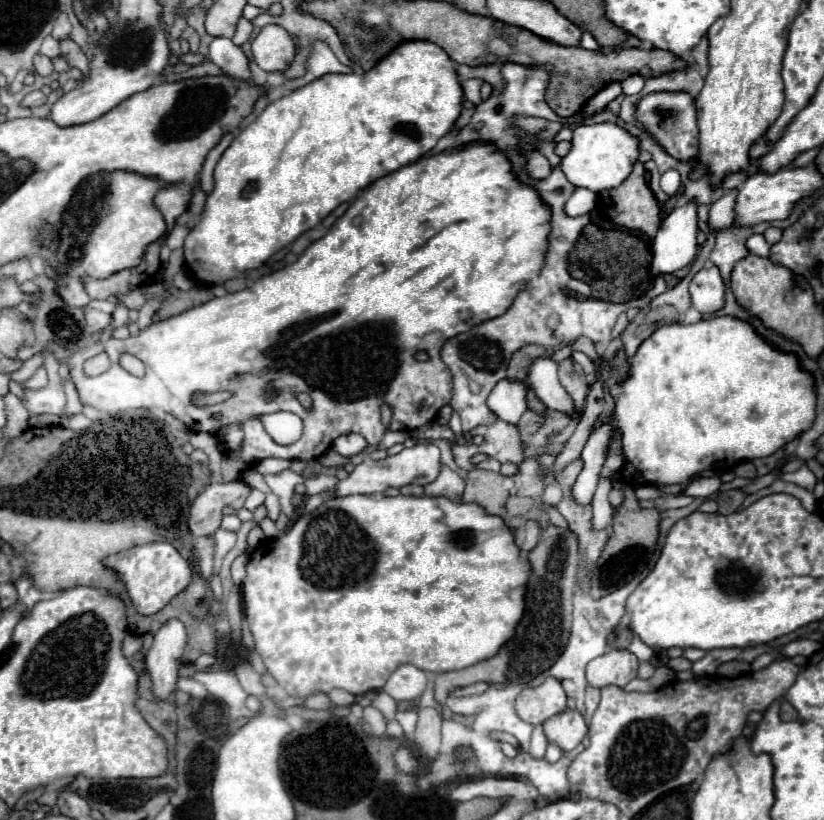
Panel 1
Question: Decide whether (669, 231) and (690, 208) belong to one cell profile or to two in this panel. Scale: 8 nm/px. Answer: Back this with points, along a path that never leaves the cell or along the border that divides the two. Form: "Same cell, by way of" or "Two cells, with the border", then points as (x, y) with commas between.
Same cell, by way of (682, 223)

